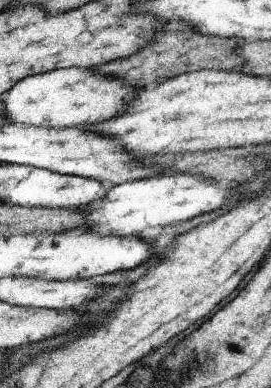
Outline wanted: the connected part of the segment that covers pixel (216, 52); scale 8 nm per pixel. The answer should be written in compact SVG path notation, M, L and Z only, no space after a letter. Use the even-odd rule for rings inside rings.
M179 21L165 23L165 31L157 31L155 39L151 43L147 43L147 47L141 49L135 55L99 65L99 67L94 67L95 71L103 73L103 75L111 75L113 79L121 79L129 85L145 88L153 84L165 83L167 79L175 79L175 77L184 73L201 70L225 69L225 71L228 71L240 69L237 65L241 65L243 55L239 59L233 53L233 49L241 47L245 43L243 39L233 41L233 39L219 39L219 37L201 37L201 35L193 33L193 29L189 29L189 25L185 27L185 23L179 23L179 25L177 23ZM169 25L171 25L171 31L169 31Z

